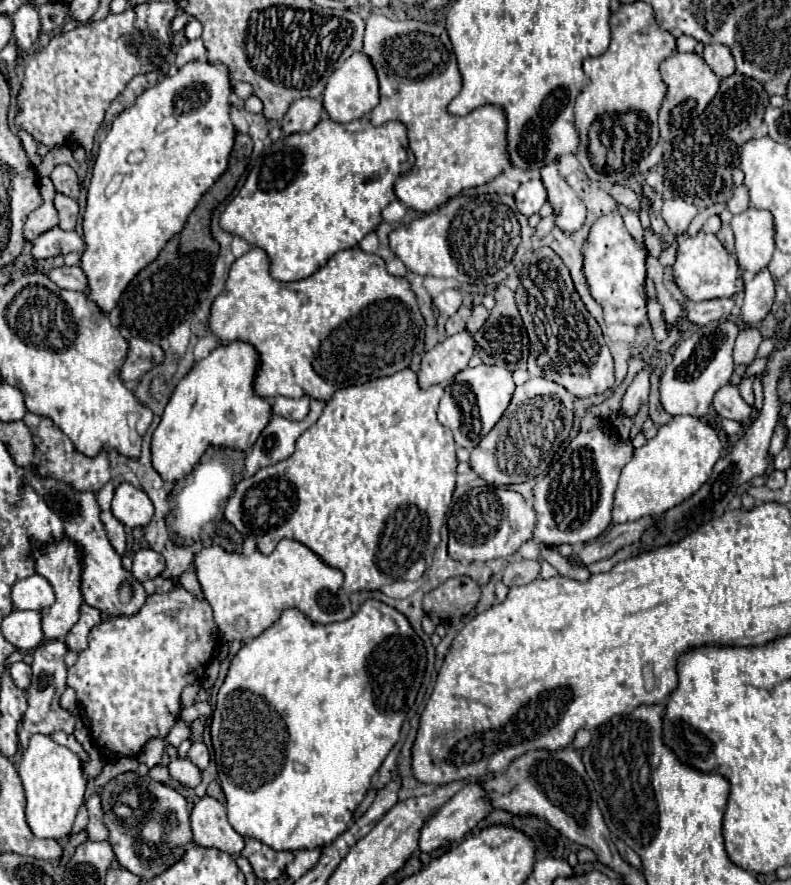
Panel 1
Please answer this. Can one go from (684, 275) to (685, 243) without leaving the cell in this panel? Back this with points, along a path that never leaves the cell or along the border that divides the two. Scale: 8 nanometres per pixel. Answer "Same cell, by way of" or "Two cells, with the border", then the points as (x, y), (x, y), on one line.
Same cell, by way of (687, 272)

